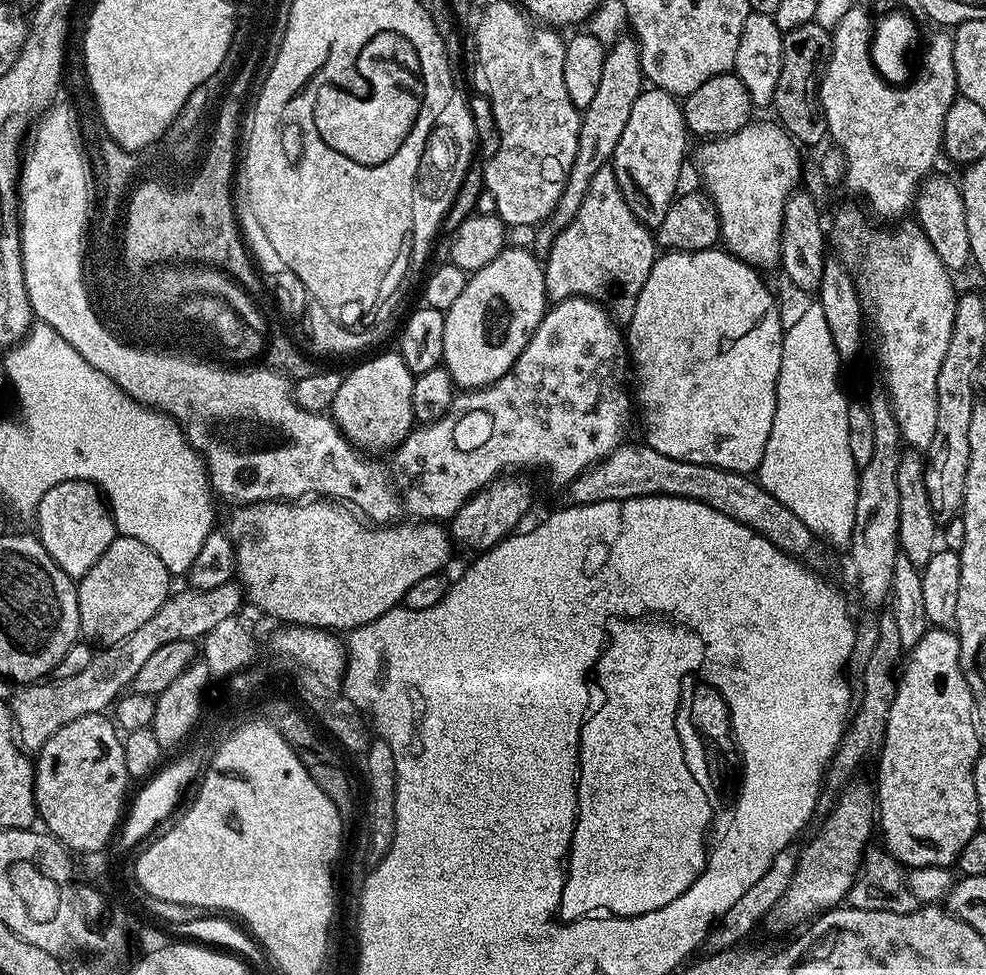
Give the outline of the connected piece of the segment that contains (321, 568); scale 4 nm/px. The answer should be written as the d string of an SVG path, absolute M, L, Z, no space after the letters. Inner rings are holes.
M308 498L303 502L268 500L265 504L246 504L235 509L226 531L236 551L238 584L247 603L265 617L284 620L288 626L351 630L374 618L382 618L403 601L406 590L435 572L443 573L452 556L454 541L440 522L401 522L373 526L351 507L327 498Z

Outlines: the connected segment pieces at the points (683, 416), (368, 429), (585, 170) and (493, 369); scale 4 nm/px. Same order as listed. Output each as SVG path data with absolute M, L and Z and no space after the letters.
M719 247L697 252L668 250L657 255L654 266L650 270L650 278L646 278L646 286L642 286L642 294L638 294L634 314L626 321L626 347L631 367L634 369L634 400L638 405L638 416L640 412L640 420L644 423L642 440L654 450L658 450L658 454L666 454L666 458L678 458L682 462L709 464L731 472L752 474L759 469L762 450L766 450L766 438L770 438L770 426L774 422L776 379L782 363L782 342L785 333L782 322L779 321L777 297L769 285L767 288L760 281L760 276L761 273L757 269Z
M399 351L384 352L344 376L330 415L346 439L357 448L372 454L395 449L414 427L414 406L410 402L413 379Z
M621 35L620 39L605 51L602 62L602 82L594 93L590 106L583 109L580 118L580 137L578 138L578 154L574 158L574 166L568 175L564 192L558 198L554 210L548 215L547 221L539 225L536 236L535 251L546 254L552 248L552 241L578 214L578 206L586 198L586 190L590 190L590 178L598 174L611 161L614 146L618 146L618 138L622 138L622 129L630 119L630 106L634 106L638 94L644 91L646 81L640 65L640 43L631 35Z
M505 246L482 270L471 273L466 290L444 313L446 330L442 333L442 366L460 390L484 388L502 378L518 362L534 330L550 307L544 266L537 255L524 248Z

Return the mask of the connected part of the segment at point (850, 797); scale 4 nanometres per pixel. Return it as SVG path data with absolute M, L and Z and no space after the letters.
M852 782L847 785L839 793L840 796L836 800L836 805L833 806L832 808L832 813L829 814L828 817L825 818L824 820L824 825L821 826L820 830L817 832L816 837L813 838L812 841L809 842L808 846L805 848L804 853L801 851L798 856L798 861L796 864L796 870L794 872L794 878L790 880L790 886L786 886L786 894L782 894L782 898L778 898L778 902L774 906L772 910L770 910L769 914L765 919L763 920L763 927L766 929L767 927L769 928L770 931L772 932L784 932L787 930L787 928L792 928L795 926L795 924L800 924L803 925L805 922L811 921L813 918L817 917L820 915L822 912L828 911L829 908L835 908L837 905L841 903L840 900L849 895L852 891L852 884L854 881L856 881L856 876L858 873L860 873L860 865L863 864L864 862L864 853L868 851L870 847L870 841L868 839L871 838L872 836L872 828L874 832L874 825L877 823L878 820L878 801L874 795L874 788L871 783L868 784L856 784L857 782Z

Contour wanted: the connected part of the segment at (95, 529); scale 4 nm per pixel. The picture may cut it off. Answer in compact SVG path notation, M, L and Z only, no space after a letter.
M85 480L58 482L58 486L50 486L50 490L42 494L42 502L38 502L35 520L34 532L40 537L42 546L46 546L46 554L50 554L50 558L54 558L54 562L73 578L87 574L90 566L106 554L106 546L110 546L118 535L108 501L95 484L87 484Z

